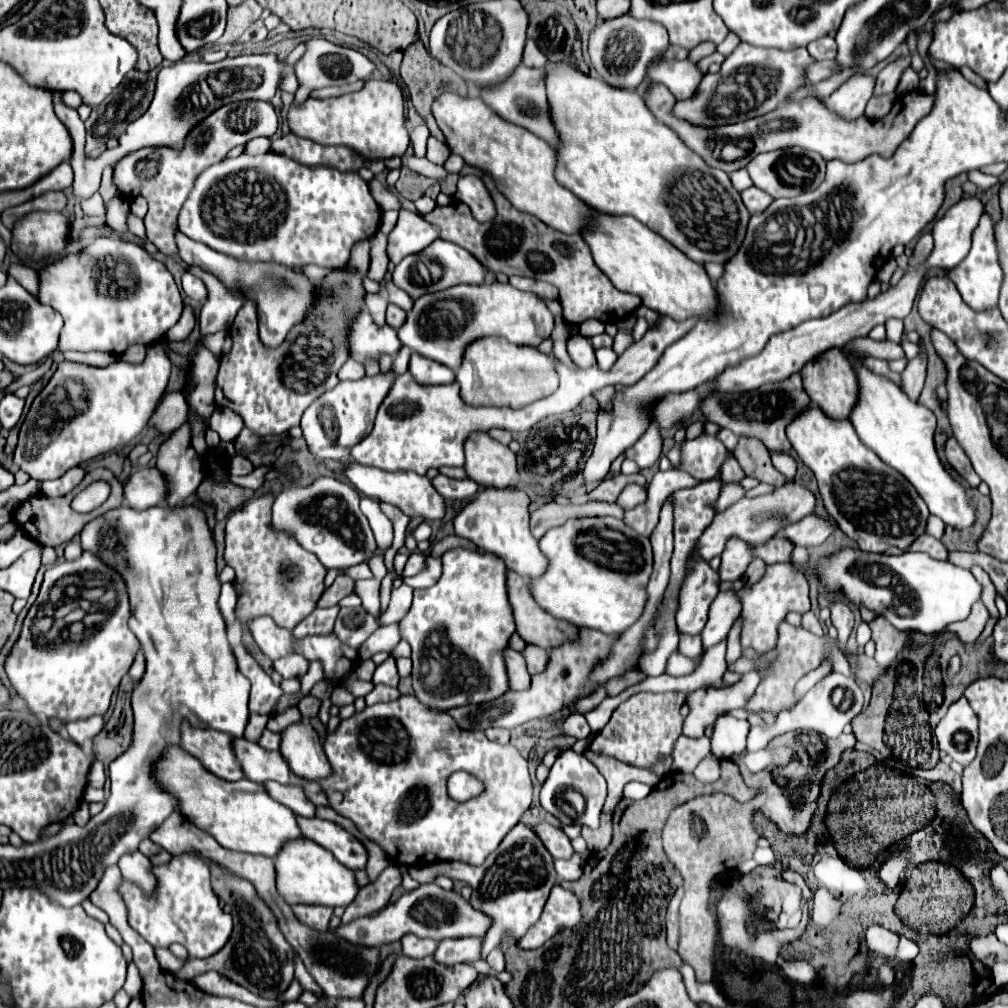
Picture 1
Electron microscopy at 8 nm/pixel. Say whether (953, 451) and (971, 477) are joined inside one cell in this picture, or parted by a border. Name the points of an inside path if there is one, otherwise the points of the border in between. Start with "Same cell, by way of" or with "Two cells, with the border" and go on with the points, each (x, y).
Same cell, by way of (959, 465)

